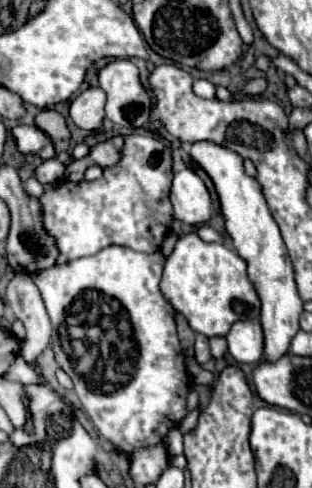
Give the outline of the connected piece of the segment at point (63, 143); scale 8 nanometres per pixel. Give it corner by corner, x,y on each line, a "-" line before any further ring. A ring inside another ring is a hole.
40,110
36,114
36,126
40,130
44,130
52,142
56,152
66,152
70,146
70,130
66,126
66,120
62,114
58,114
56,110

